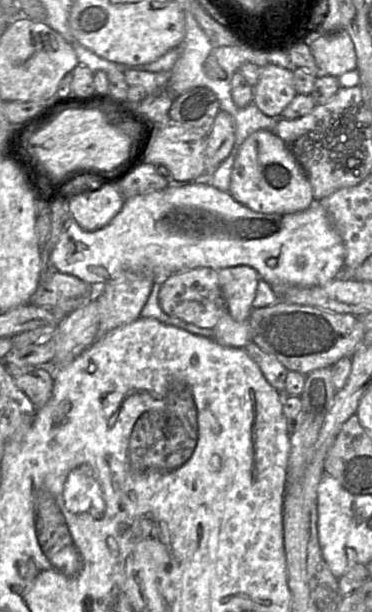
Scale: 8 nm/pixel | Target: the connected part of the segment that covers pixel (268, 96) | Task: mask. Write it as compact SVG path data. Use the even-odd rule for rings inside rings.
M275 65L260 68L253 103L269 117L279 116L297 95L293 71Z

